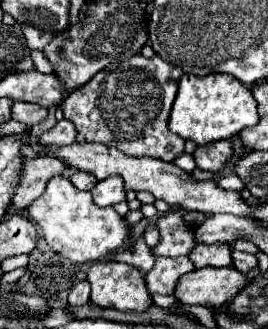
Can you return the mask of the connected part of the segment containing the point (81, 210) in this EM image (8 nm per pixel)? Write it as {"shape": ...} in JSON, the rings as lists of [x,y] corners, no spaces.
{"shape":[[[55,176],[47,182],[47,188],[41,198],[37,198],[29,208],[29,218],[41,228],[43,238],[47,244],[67,260],[75,264],[83,262],[99,262],[105,260],[109,254],[119,250],[131,250],[133,252],[133,230],[131,226],[115,212],[115,208],[99,208],[91,192],[77,190],[69,178]]]}

